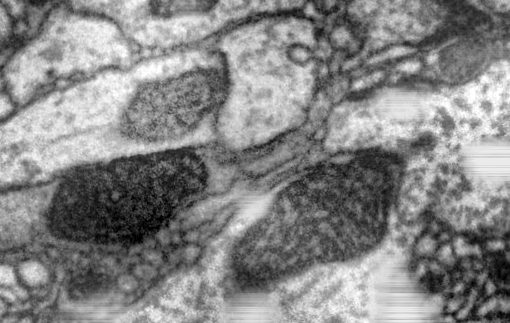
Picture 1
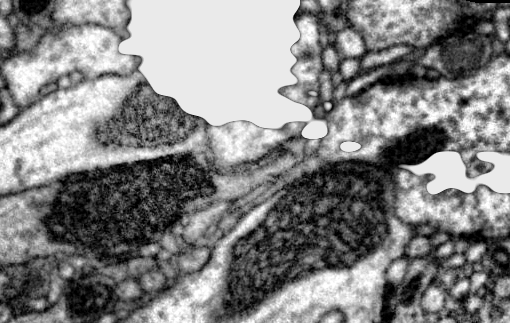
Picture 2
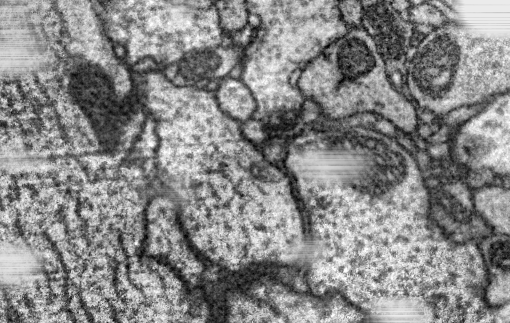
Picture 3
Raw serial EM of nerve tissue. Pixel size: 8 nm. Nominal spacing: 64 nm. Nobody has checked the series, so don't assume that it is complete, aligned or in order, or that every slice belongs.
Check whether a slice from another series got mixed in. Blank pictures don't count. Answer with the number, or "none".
3

